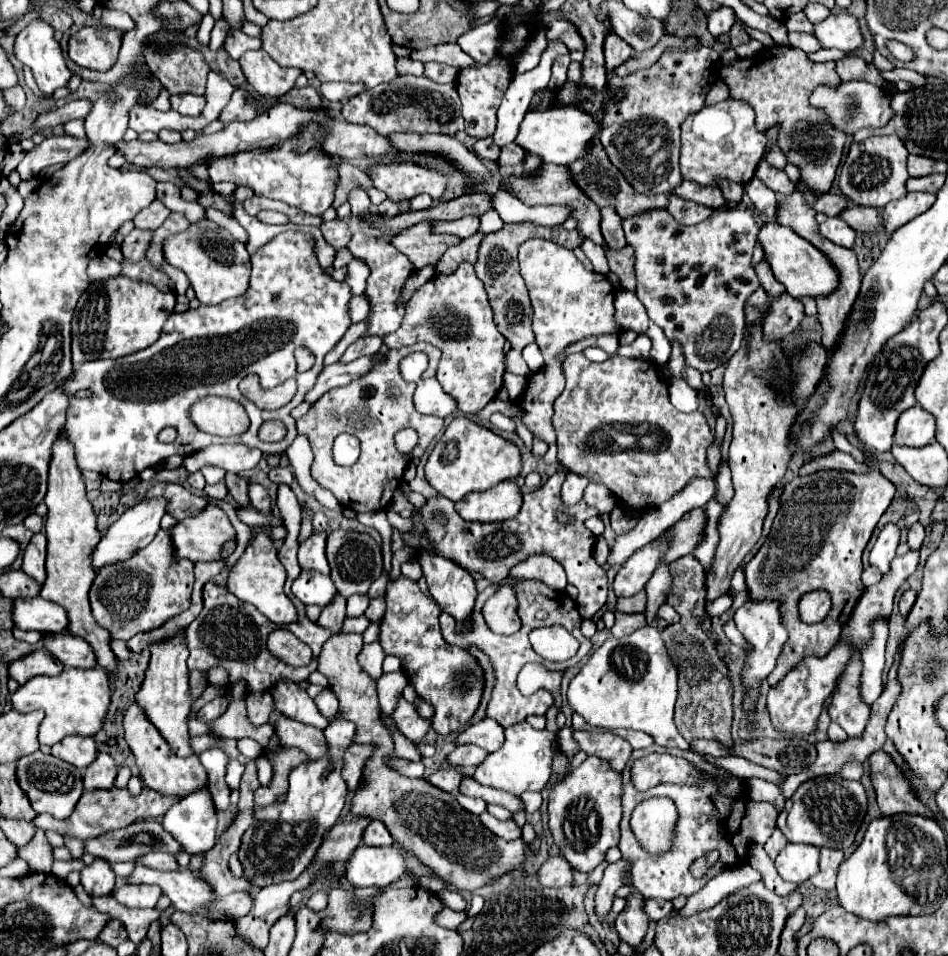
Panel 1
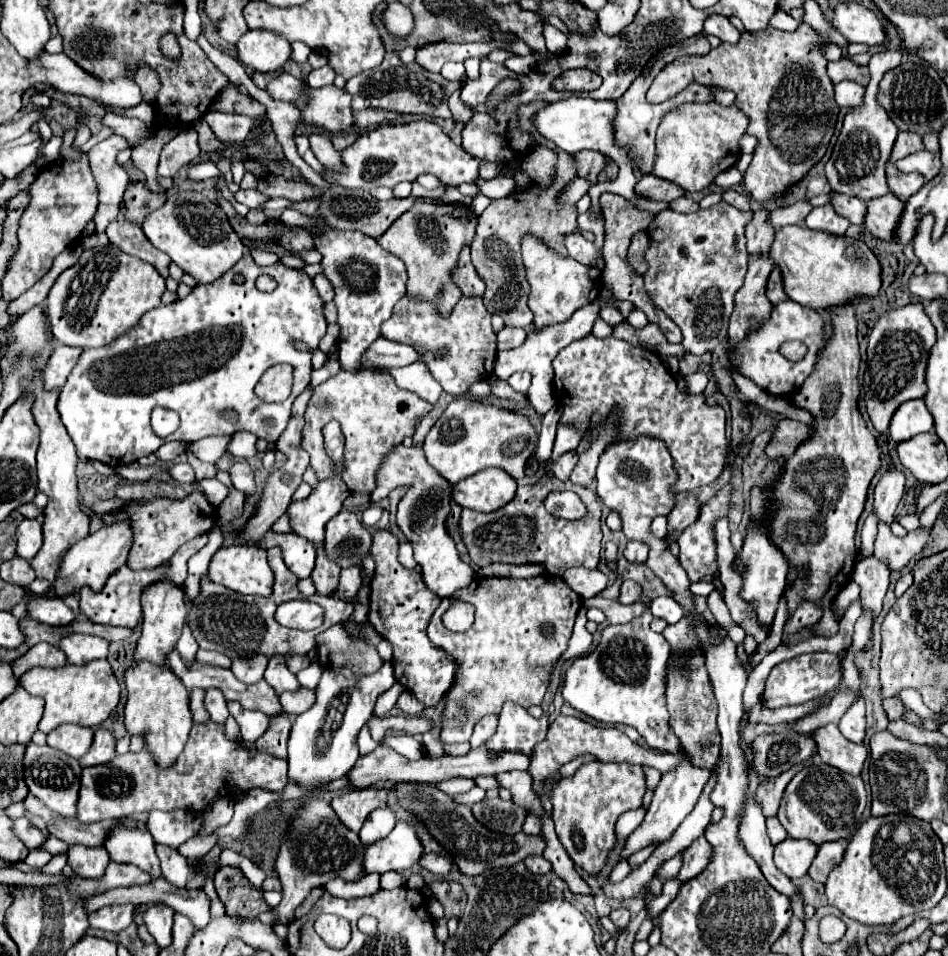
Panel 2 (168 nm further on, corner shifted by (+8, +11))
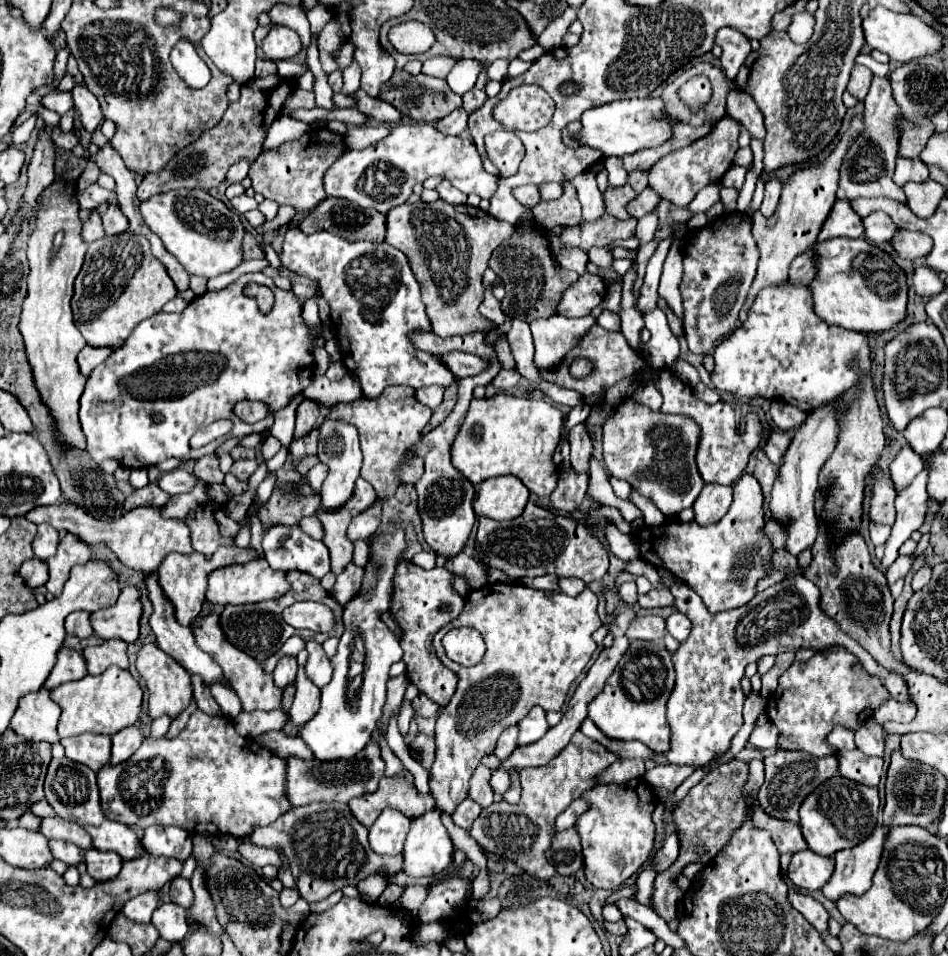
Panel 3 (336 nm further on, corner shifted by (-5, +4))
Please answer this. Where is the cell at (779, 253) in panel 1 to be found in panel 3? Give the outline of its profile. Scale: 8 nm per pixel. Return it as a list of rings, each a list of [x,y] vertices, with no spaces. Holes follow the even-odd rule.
[[[835,237],[815,243],[819,251],[819,275],[811,281],[815,313],[829,325],[851,331],[883,333],[907,317],[907,277],[905,271],[883,249],[869,245],[865,239]]]

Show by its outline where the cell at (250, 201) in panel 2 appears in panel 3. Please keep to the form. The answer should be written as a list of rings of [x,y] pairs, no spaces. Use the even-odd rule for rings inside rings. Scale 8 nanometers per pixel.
[[[241,195],[241,197],[235,197],[231,199],[231,205],[239,211],[239,213],[247,213],[251,209],[257,209],[257,201],[253,197],[247,197],[247,195]]]

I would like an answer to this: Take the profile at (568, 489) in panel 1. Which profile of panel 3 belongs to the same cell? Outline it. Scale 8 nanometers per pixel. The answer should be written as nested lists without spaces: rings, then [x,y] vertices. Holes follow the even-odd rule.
[[[579,423],[571,429],[569,445],[571,445],[571,465],[573,465],[573,469],[585,473],[589,469],[589,457],[593,453],[593,447],[591,447],[591,439],[589,439],[583,423]]]

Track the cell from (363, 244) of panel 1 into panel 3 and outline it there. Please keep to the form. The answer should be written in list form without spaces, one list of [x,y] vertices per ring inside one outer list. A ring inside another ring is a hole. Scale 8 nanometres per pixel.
[[[295,227],[285,233],[281,263],[297,275],[317,281],[321,295],[331,307],[331,319],[337,325],[341,361],[347,371],[359,377],[367,399],[377,399],[391,385],[421,389],[429,385],[449,387],[455,381],[439,357],[417,349],[409,341],[411,333],[431,331],[431,321],[421,301],[419,283],[399,249],[385,241],[345,241],[333,233],[305,235]]]

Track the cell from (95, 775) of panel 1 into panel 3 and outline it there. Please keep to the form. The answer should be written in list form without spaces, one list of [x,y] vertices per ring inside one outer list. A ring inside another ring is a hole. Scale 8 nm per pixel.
[[[133,725],[133,727],[125,727],[123,731],[113,735],[113,757],[111,763],[121,763],[127,761],[143,743],[145,735]]]

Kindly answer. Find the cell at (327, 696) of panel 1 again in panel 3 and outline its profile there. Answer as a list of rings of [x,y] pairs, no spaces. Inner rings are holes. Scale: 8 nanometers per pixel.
[[[303,649],[297,655],[297,663],[299,663],[299,673],[297,673],[297,693],[295,693],[295,701],[293,707],[289,711],[291,721],[295,725],[305,725],[317,711],[319,711],[319,689],[307,679],[303,667],[307,661],[307,651]]]

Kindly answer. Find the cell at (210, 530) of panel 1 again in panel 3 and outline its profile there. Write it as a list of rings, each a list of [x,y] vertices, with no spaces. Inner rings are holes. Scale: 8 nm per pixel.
[[[55,503],[55,505],[31,509],[25,515],[25,519],[31,523],[37,523],[37,525],[47,523],[47,525],[55,527],[57,531],[65,529],[67,533],[75,535],[79,541],[83,541],[87,545],[105,543],[121,559],[121,563],[125,563],[131,569],[141,571],[143,575],[157,571],[159,563],[163,561],[163,555],[169,555],[171,551],[193,553],[187,527],[183,527],[181,523],[175,523],[175,519],[163,519],[159,515],[159,509],[139,507],[139,509],[133,509],[125,515],[121,515],[119,519],[115,519],[111,523],[99,523],[97,519],[91,519],[91,515],[87,515],[75,503]]]

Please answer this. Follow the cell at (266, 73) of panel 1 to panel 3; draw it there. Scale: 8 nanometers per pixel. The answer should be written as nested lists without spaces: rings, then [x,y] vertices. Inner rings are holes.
[[[273,27],[261,45],[265,57],[271,61],[291,59],[301,51],[301,47],[299,35],[289,27]]]

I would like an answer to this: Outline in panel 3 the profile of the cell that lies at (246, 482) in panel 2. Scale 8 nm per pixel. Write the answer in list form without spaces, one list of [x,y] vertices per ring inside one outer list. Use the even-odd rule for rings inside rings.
[[[239,459],[239,461],[233,463],[231,473],[233,473],[237,479],[247,481],[247,479],[255,473],[255,469],[257,469],[257,461],[255,461],[255,459]]]

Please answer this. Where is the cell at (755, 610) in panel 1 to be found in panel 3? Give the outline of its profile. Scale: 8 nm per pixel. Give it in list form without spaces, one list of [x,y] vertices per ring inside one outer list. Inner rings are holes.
[[[825,403],[823,407],[811,411],[805,419],[805,423],[797,429],[797,433],[791,439],[791,445],[785,453],[783,465],[779,467],[779,475],[771,493],[769,509],[775,519],[787,519],[791,523],[789,539],[787,539],[787,551],[791,555],[799,555],[803,549],[809,549],[815,543],[817,537],[817,519],[815,519],[815,487],[819,485],[819,471],[833,453],[837,439],[839,439],[839,421],[837,421],[837,407],[831,403]]]

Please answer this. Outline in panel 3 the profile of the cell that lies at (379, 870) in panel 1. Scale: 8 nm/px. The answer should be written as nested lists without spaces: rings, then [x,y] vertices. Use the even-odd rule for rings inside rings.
[[[439,809],[427,811],[411,821],[411,831],[405,841],[405,873],[417,879],[439,875],[451,867],[453,849]]]

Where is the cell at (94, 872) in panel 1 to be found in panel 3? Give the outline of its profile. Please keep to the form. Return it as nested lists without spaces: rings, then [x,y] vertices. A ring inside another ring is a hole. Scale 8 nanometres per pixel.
[[[87,849],[85,851],[85,865],[87,873],[97,879],[97,881],[109,881],[113,879],[123,865],[123,857],[115,851],[97,851],[97,849]]]

